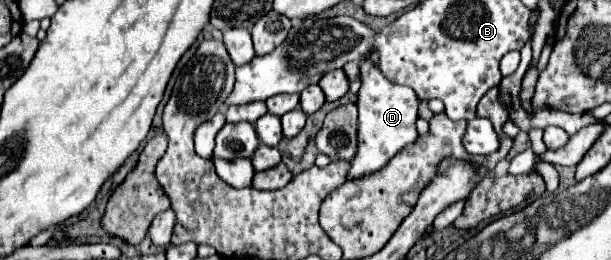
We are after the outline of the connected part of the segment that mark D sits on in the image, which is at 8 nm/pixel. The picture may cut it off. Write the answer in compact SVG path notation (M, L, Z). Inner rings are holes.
M363 56L359 62L361 70L361 90L359 90L359 148L351 162L351 170L347 178L365 176L383 168L405 144L411 144L419 134L415 130L417 120L417 94L407 86L397 86L389 82L381 70L371 62L369 56Z

